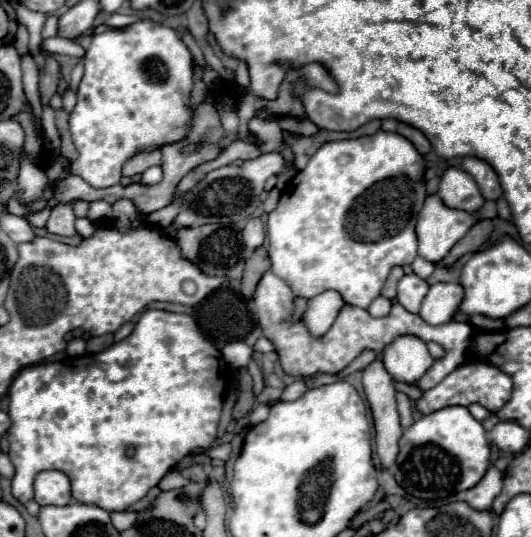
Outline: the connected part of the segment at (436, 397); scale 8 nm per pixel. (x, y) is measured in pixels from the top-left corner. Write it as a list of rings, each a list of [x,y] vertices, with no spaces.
[[[471,359],[465,361],[463,365],[459,365],[453,373],[449,373],[437,387],[429,389],[423,393],[423,397],[417,401],[417,407],[421,413],[431,413],[437,409],[443,409],[447,405],[471,405],[471,403],[479,403],[483,405],[489,413],[497,413],[509,399],[511,399],[511,391],[513,391],[513,379],[501,371],[499,367],[481,361],[481,359]]]

